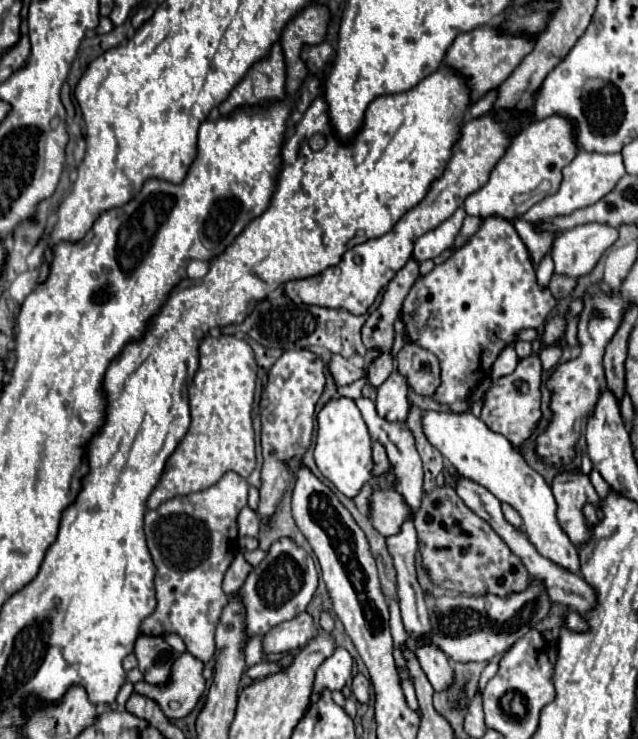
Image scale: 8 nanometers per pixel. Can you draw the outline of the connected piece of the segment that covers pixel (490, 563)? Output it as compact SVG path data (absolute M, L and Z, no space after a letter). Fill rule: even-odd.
M437 487L423 495L423 503L415 515L415 531L419 539L421 565L429 579L445 589L467 595L499 595L509 597L529 587L529 573L525 565L507 543L491 529L487 521L477 517L457 495L453 487Z

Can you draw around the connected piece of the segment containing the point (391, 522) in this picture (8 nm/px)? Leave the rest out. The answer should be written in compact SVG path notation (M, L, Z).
M375 491L369 497L371 523L383 535L397 535L405 521L413 519L413 511L407 505L405 497L397 491Z

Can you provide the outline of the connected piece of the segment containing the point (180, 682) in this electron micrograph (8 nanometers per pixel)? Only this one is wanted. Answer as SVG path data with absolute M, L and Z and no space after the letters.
M183 653L171 671L171 677L163 685L149 685L145 681L135 683L135 691L157 701L167 719L187 717L205 693L203 663L193 655Z

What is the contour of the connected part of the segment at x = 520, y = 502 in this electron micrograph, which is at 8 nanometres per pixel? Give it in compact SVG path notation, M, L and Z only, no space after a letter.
M427 411L423 415L423 429L429 443L441 451L441 455L457 469L461 477L483 485L499 501L509 503L521 515L523 529L529 541L543 557L555 561L567 571L579 573L577 547L571 543L571 539L557 521L557 503L551 493L551 487L535 469L525 463L525 459L513 449L513 445L503 435L489 431L485 423L469 411Z

